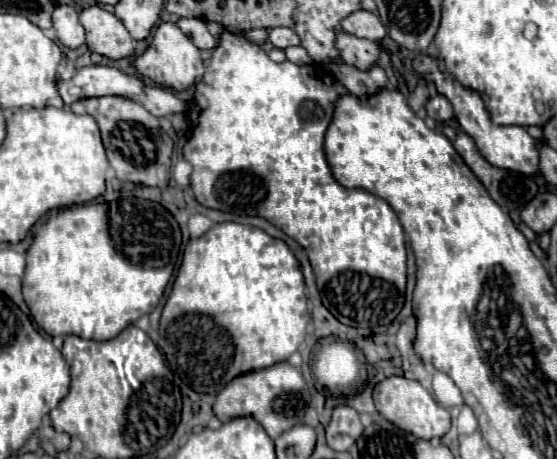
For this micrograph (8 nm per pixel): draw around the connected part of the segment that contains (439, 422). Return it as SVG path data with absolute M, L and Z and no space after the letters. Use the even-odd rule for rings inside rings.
M391 376L379 382L373 390L373 402L381 416L393 422L397 428L415 434L417 438L441 438L451 428L451 416L417 380L407 380L403 376Z

